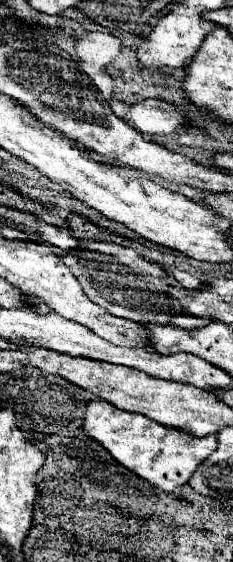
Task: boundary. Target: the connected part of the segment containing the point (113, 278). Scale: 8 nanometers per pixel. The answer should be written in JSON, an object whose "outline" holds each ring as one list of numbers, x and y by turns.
{"outline":[[84,240,82,250,66,252,64,264,80,282,84,294,114,316,128,318,134,322,158,322,170,324,170,318,184,314,182,304,170,296,168,288,176,286,178,280,158,264,144,260,136,250,124,248,114,242]]}

